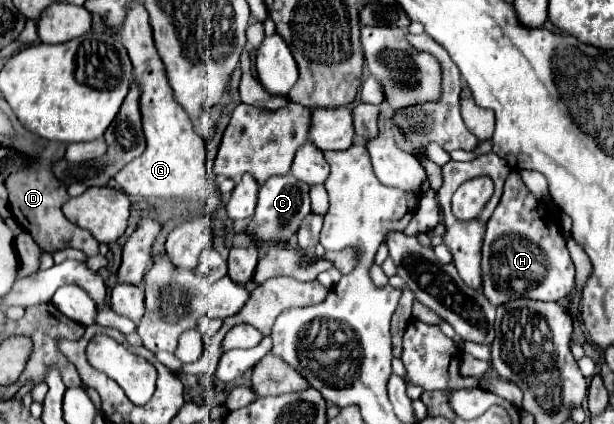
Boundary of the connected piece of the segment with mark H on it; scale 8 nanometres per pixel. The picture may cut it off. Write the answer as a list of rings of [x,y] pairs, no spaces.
[[[512,170],[506,178],[500,204],[486,224],[482,244],[482,294],[494,306],[514,298],[560,302],[558,298],[568,296],[574,286],[574,264],[556,222],[554,212],[526,190],[518,172]]]

